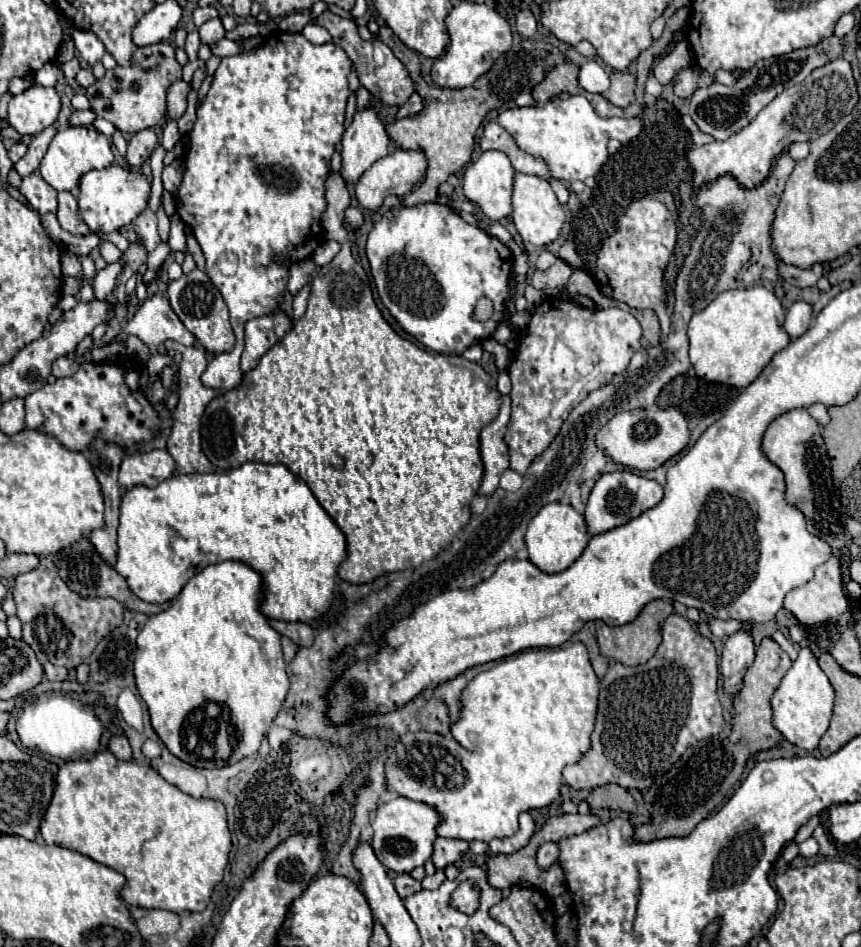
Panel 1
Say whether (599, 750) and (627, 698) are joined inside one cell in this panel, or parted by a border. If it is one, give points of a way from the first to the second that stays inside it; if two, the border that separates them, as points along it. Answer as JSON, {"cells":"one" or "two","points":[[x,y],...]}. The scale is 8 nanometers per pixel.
{"cells":"one","points":[[597,745],[597,736],[600,726]]}

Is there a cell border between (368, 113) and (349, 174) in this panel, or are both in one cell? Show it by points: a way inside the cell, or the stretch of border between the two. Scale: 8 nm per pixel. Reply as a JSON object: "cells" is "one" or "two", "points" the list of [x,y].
{"cells":"one","points":[[361,162]]}

